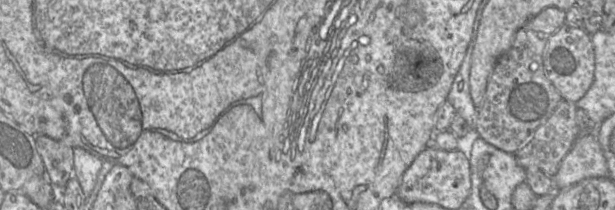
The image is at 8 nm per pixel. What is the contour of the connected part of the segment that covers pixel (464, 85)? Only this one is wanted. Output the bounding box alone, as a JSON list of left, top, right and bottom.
[447,30,477,129]

